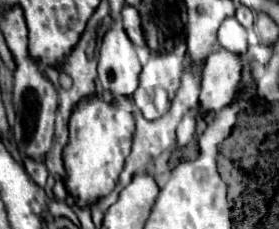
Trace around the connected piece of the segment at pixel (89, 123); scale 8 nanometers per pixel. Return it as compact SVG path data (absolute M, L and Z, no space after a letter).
M91 96L79 102L69 120L69 144L63 148L67 188L77 198L79 206L91 206L97 196L105 196L115 188L125 158L131 152L133 128L131 102L127 98L105 102L97 96Z

